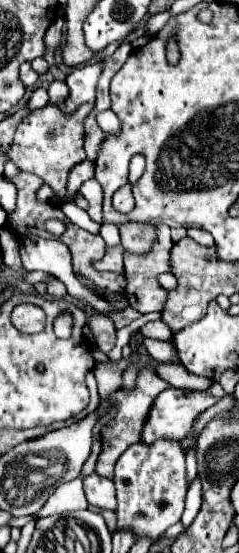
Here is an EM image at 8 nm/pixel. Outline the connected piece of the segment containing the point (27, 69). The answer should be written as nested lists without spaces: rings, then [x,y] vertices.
[[[22,63],[22,65],[20,65],[20,79],[22,79],[22,83],[24,83],[26,87],[30,87],[30,85],[36,85],[38,73],[30,67],[30,63]]]

